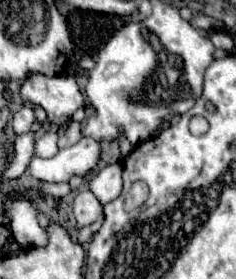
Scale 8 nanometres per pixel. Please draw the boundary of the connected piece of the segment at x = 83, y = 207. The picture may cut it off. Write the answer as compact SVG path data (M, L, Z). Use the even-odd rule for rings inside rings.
M85 189L85 191L77 193L77 197L73 201L73 213L75 213L79 227L85 227L103 217L103 205L89 189Z

